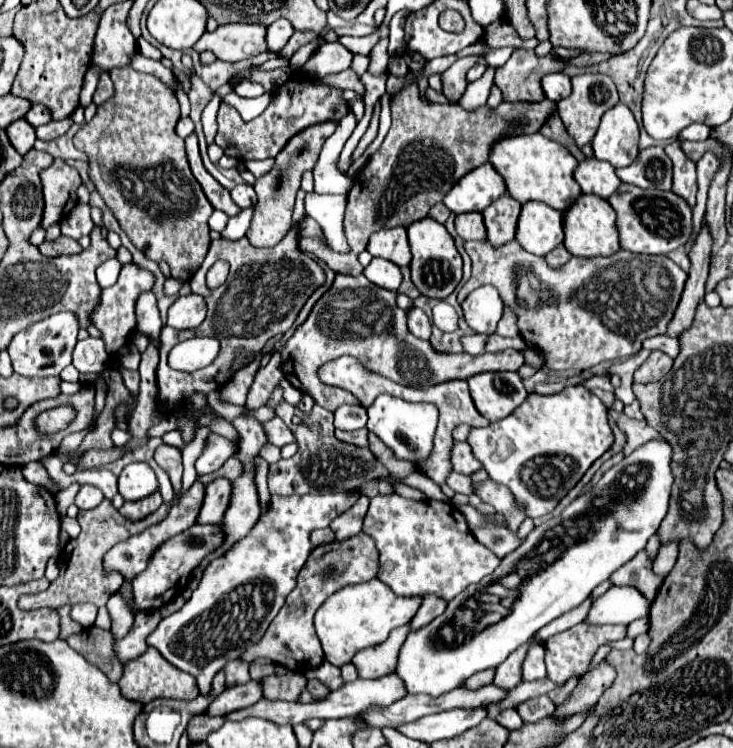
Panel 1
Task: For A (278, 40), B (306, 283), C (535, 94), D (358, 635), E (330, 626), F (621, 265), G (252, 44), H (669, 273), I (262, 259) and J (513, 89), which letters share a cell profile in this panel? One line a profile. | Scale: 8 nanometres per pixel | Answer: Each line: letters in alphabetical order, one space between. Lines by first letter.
A
B I
C J
D E
F H
G

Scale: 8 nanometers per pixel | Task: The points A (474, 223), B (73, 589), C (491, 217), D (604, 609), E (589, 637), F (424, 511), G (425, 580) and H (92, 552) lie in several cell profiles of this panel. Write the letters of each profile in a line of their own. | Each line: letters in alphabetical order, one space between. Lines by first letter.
A
B H
C
D
E
F G

